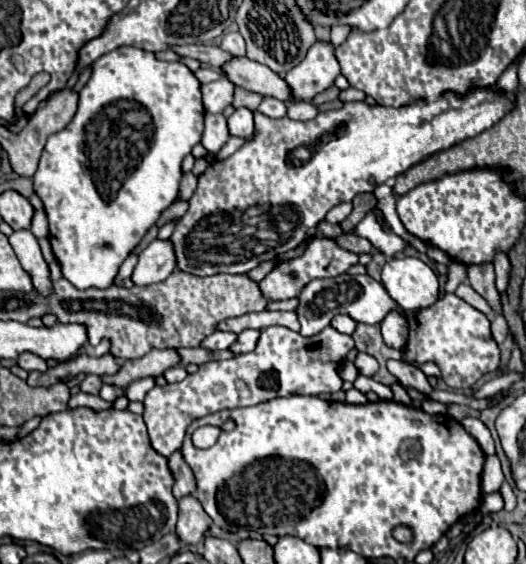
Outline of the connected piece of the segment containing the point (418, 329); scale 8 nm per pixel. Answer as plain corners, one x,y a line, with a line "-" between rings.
446,294
436,304
418,312
408,312
408,344
402,348
402,360
408,362
436,362
442,370
442,378
450,388
470,388
484,374
496,372
502,364
500,348
490,332
490,320
480,310
456,294

